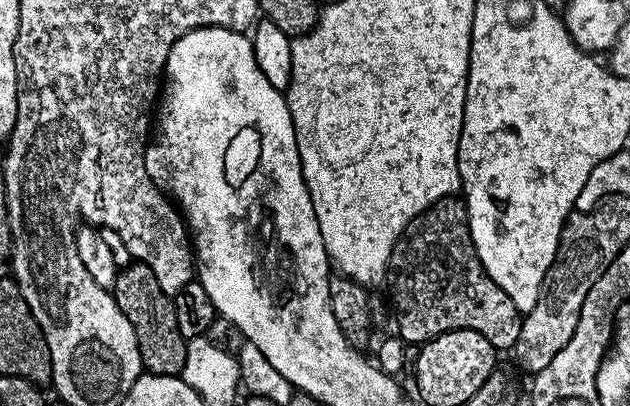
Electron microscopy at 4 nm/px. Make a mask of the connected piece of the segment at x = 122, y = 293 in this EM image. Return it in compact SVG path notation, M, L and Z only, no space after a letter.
M132 260L117 273L114 297L118 308L133 325L143 369L149 374L171 378L183 375L188 343L178 332L174 301L158 284L158 276L144 262Z

